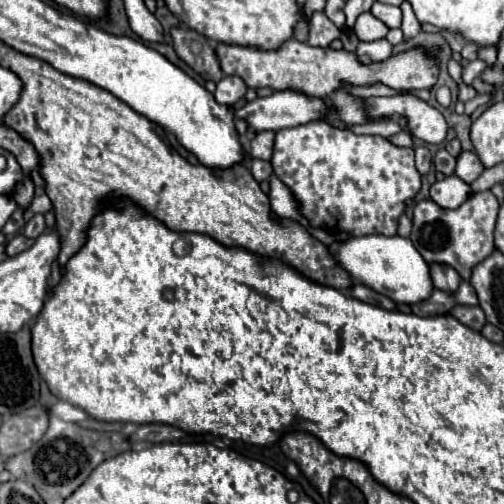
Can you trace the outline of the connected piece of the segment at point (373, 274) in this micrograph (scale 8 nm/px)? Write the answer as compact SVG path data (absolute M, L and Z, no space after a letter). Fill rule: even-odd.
M382 234L354 236L348 238L346 242L332 242L328 246L328 252L350 274L354 282L362 282L364 286L370 286L372 290L392 298L394 302L402 304L422 302L422 298L428 298L430 290L434 288L430 282L428 264L422 258L422 254L418 254L410 238L382 236Z

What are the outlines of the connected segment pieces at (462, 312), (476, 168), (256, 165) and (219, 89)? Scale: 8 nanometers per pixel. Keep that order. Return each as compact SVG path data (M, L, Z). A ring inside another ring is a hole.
M456 306L452 308L450 312L456 320L460 320L464 326L472 328L472 330L482 330L484 324L486 324L486 318L484 318L484 312L478 308L478 306Z
M462 152L458 156L458 164L456 164L456 172L454 174L460 180L464 180L466 184L470 184L482 174L482 170L484 170L484 166L482 166L480 158L474 152Z
M252 160L252 176L262 182L262 180L268 180L272 174L272 166L270 162L264 162L264 160Z
M224 76L224 78L216 84L214 98L216 98L220 104L232 106L234 102L242 100L244 94L246 94L246 84L242 82L242 78L238 78L238 76Z

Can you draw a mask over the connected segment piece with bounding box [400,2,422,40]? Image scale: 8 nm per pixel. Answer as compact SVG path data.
M404 2L402 6L402 12L404 12L404 20L402 20L402 32L404 32L404 40L410 40L414 38L420 30L422 30L422 24L418 22L418 18L414 16L414 10L408 2Z

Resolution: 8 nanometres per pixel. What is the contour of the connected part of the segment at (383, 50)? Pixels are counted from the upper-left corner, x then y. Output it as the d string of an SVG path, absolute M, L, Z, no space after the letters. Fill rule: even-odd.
M375 40L371 42L360 41L360 51L355 51L359 60L364 64L374 64L389 58L392 54L393 46L388 40Z

